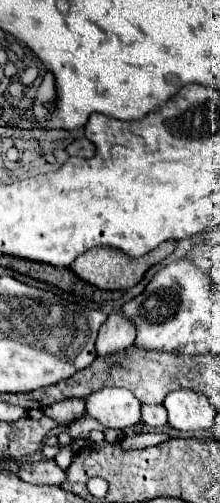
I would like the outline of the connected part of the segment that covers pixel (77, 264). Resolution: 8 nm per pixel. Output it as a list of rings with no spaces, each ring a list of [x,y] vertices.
[[[171,240],[171,242],[163,242],[161,246],[157,246],[155,250],[151,250],[149,254],[145,254],[145,256],[141,256],[141,258],[125,258],[123,252],[113,250],[113,248],[91,248],[91,250],[87,250],[85,254],[81,254],[81,256],[73,262],[71,270],[73,270],[81,280],[85,280],[85,282],[89,282],[89,284],[93,284],[93,286],[97,286],[97,288],[101,288],[101,290],[129,290],[129,288],[133,288],[133,286],[143,278],[143,274],[145,274],[151,266],[155,266],[157,262],[161,262],[161,260],[163,260],[165,256],[169,256],[173,250],[175,250],[175,242],[173,242],[173,240]]]

